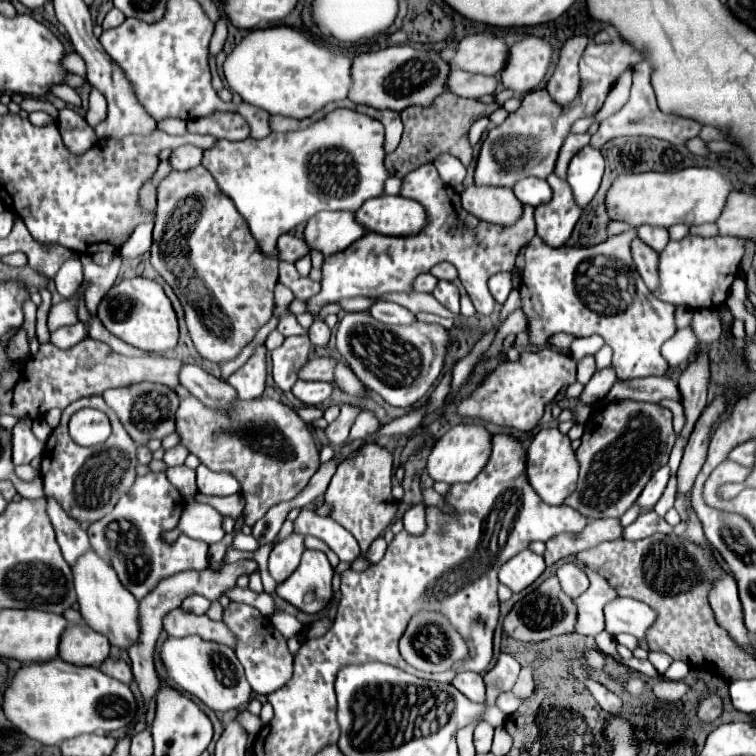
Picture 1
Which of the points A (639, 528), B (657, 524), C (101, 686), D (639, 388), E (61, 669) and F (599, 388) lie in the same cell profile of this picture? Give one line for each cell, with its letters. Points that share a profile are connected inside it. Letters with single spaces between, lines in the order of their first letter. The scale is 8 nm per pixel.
A B
C E
D
F

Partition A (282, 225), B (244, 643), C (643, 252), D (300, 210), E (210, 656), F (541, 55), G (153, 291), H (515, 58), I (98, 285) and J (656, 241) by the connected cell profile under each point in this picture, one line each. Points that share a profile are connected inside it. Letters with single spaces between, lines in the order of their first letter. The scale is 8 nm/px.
A D
B
C
E
F H
G
I
J

